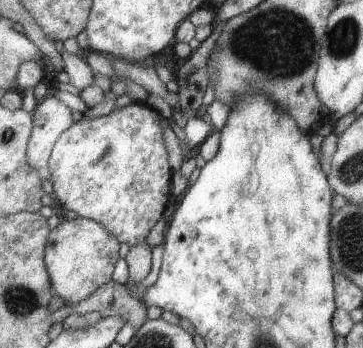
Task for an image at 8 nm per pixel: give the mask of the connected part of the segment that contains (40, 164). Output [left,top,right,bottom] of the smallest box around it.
[28,94,73,180]

